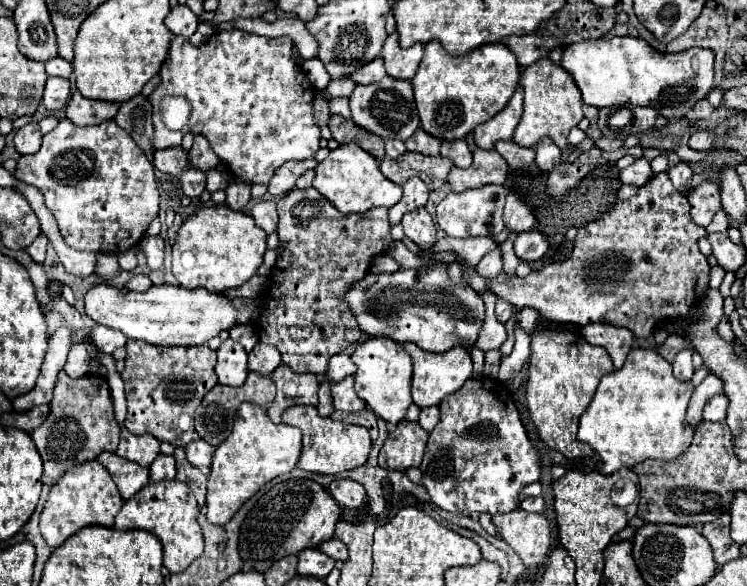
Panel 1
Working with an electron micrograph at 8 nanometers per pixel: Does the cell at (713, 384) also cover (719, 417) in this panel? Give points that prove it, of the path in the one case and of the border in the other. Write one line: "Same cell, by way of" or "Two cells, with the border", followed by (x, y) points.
Two cells, with the border (702, 420), (702, 412), (705, 403), (708, 401), (708, 398), (711, 398), (715, 395), (725, 394)

